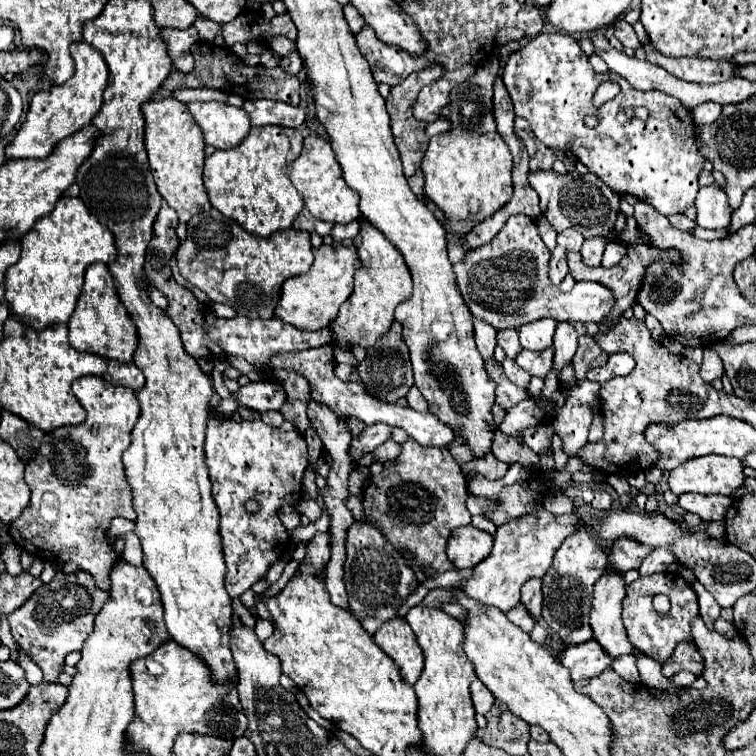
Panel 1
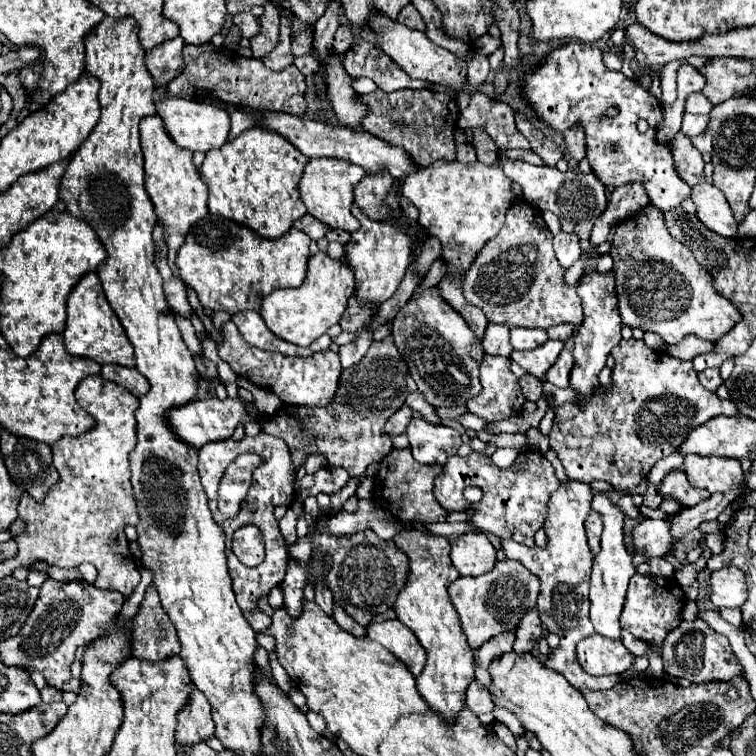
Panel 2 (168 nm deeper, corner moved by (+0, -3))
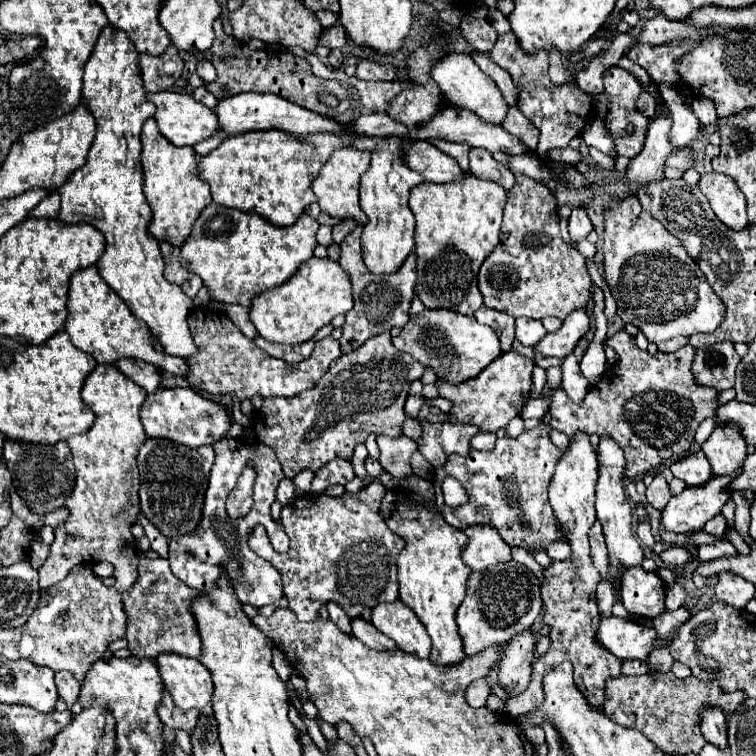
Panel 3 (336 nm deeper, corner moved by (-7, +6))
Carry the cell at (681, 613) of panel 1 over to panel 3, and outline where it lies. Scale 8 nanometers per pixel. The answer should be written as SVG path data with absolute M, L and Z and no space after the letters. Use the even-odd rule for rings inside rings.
M640 566L628 568L620 582L620 602L624 608L646 620L666 612L664 608L664 582Z

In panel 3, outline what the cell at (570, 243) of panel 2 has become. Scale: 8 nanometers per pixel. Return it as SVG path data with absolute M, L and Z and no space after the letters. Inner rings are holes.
M576 208L570 218L568 218L568 228L570 228L570 236L572 240L580 240L580 238L586 238L590 232L592 232L592 222L586 214L584 208Z

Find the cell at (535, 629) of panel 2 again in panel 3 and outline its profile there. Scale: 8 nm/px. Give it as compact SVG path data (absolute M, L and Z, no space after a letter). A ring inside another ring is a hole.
M530 630L512 638L512 642L502 652L502 660L498 662L498 684L504 688L508 696L518 696L526 690L532 674L536 640Z

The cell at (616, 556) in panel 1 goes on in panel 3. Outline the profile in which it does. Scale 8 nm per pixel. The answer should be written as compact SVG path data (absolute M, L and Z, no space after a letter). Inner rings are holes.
M736 470L732 476L712 476L702 486L688 486L682 494L672 496L662 510L662 524L670 532L690 534L702 530L708 520L720 514L726 500L732 496L730 484L742 472Z

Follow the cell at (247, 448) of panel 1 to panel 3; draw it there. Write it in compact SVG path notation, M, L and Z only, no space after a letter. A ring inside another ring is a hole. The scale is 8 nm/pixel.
M224 438L220 442L214 444L216 450L216 462L212 466L212 474L210 474L210 484L208 490L204 494L204 504L202 504L202 520L200 524L184 534L178 536L174 540L170 540L170 570L172 574L182 580L184 584L188 584L190 588L196 588L200 592L210 592L216 588L216 582L220 580L222 572L228 576L228 582L232 584L236 596L240 598L242 604L250 604L250 606L266 606L272 604L276 606L278 600L282 598L282 578L278 574L278 570L266 562L264 558L256 556L250 546L248 546L248 536L252 534L252 530L262 524L268 532L270 544L274 550L288 550L288 536L284 534L284 528L278 526L272 518L270 518L270 504L276 500L276 488L278 482L284 478L282 466L276 458L276 454L264 446L264 444L256 444L254 448L238 438ZM252 462L254 470L256 470L256 480L254 480L254 504L250 508L250 512L242 518L230 518L224 504L228 498L228 492L234 490L242 468Z

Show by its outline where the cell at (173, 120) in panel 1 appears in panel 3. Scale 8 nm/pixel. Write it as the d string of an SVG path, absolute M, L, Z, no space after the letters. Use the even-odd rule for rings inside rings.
M148 118L142 128L142 172L144 172L144 194L152 208L152 222L148 224L148 234L158 242L168 242L172 246L182 246L190 236L192 224L200 212L212 202L210 186L198 178L198 166L194 150L188 146L172 146L156 126L154 118Z

